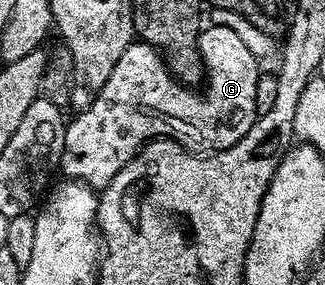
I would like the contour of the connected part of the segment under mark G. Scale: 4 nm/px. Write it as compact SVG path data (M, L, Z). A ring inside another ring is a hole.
M208 23L206 27L199 33L199 58L203 61L205 69L205 87L202 89L203 96L194 87L179 83L171 74L168 61L161 55L159 49L151 47L149 44L142 42L132 42L125 50L125 54L121 54L121 58L117 58L117 66L113 66L113 74L109 74L109 82L105 82L105 86L101 86L101 90L93 98L93 102L88 108L76 111L75 117L70 117L67 120L67 141L61 150L61 158L59 159L58 171L64 172L66 179L71 182L78 182L86 184L92 190L101 190L105 186L109 186L109 182L113 178L113 174L117 174L117 170L121 170L121 166L125 166L125 162L130 160L138 154L140 148L147 143L148 140L156 138L166 138L168 140L178 140L182 148L196 154L206 154L208 152L220 152L229 146L233 146L236 140L245 138L247 131L252 128L257 119L257 82L261 75L260 57L253 54L253 50L249 50L249 46L245 46L245 42L241 42L241 38L233 30L229 30L229 26L217 26L216 24ZM87 148L91 152L95 152L99 148L99 160L95 156L87 156Z

